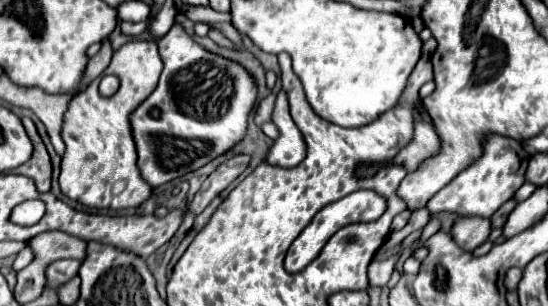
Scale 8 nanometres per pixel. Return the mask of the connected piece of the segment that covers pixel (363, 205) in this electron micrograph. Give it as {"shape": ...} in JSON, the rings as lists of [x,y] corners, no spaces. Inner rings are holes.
{"shape":[[[356,191],[356,193],[350,193],[348,197],[332,203],[332,205],[326,205],[320,213],[314,215],[312,223],[302,231],[302,235],[292,243],[292,247],[288,249],[288,255],[286,255],[286,271],[290,273],[298,273],[302,271],[304,267],[308,267],[308,263],[312,263],[312,259],[316,259],[316,255],[320,255],[320,251],[324,249],[324,245],[328,243],[328,239],[340,229],[340,227],[346,227],[350,223],[358,222],[370,222],[378,219],[386,210],[387,203],[385,199],[382,199],[380,195],[376,195],[374,191]]]}

